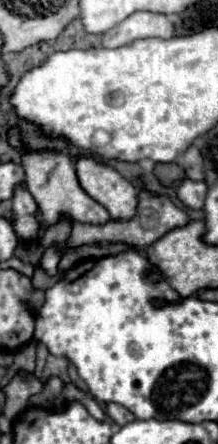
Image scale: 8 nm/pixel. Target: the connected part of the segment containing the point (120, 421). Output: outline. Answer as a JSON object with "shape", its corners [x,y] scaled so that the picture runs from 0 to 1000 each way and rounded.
{"shape":[[[491,908],[482,930],[491,930],[491,935],[509,939],[509,948],[537,953],[537,957],[573,957],[583,948],[619,948],[619,935],[610,935],[592,921],[573,921],[564,912],[537,912],[537,908]]]}

